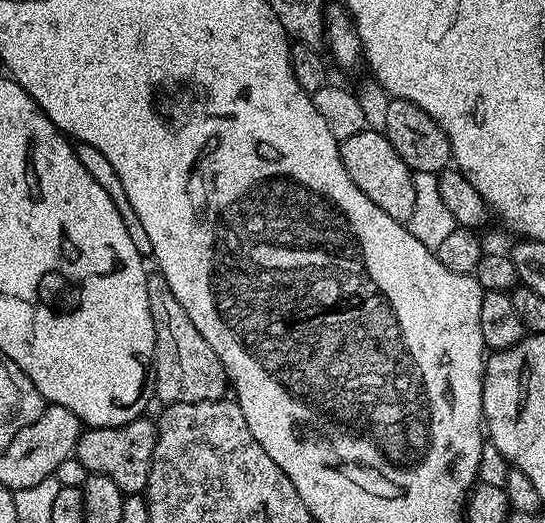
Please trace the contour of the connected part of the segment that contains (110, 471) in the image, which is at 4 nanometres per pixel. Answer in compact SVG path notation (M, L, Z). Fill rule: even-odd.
M140 417L116 427L87 427L75 446L75 459L88 473L110 477L124 496L135 497L138 491L146 492L157 430L156 420L147 418Z

